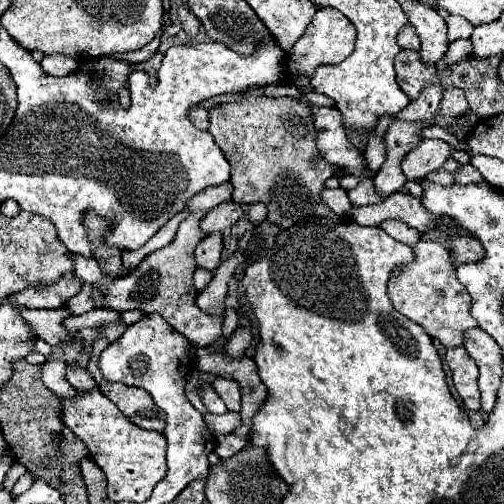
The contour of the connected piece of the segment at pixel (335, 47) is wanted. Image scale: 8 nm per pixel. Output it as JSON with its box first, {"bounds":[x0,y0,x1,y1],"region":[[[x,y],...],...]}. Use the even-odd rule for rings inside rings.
{"bounds":[286,9,356,77],"region":[[[320,9],[320,11],[314,13],[304,35],[296,41],[294,53],[286,55],[286,71],[308,73],[312,77],[312,73],[318,65],[336,65],[336,63],[344,61],[354,49],[354,39],[356,39],[354,25],[340,11]]]}

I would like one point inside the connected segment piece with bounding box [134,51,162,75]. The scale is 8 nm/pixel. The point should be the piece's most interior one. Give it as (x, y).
(151, 66)

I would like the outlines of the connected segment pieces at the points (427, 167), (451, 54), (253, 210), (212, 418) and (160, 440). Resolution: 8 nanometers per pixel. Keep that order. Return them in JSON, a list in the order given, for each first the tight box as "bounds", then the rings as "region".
[{"bounds":[402,139,454,179],"region":[[[422,139],[414,149],[410,149],[402,159],[402,173],[406,179],[422,179],[430,171],[438,171],[448,157],[452,157],[454,147],[440,139]]]},{"bounds":[444,39,472,67],"region":[[[458,39],[454,43],[450,43],[446,55],[444,55],[444,61],[448,67],[464,61],[468,55],[472,53],[472,41],[470,39]]]},{"bounds":[248,203,266,225],"region":[[[252,203],[250,209],[248,209],[248,217],[254,225],[262,223],[266,219],[266,205],[264,203]]]},{"bounds":[204,413,240,435],"region":[[[206,413],[204,415],[204,421],[208,425],[208,429],[212,433],[218,433],[218,435],[226,435],[226,433],[232,433],[238,425],[240,425],[240,413],[222,413],[222,415],[214,415],[214,413]]]},{"bounds":[60,389,167,503],"region":[[[98,389],[76,391],[72,399],[60,399],[62,421],[88,447],[90,457],[106,475],[106,491],[112,501],[142,503],[152,495],[156,483],[166,475],[167,440],[158,431],[144,431],[130,423],[120,409]]]}]

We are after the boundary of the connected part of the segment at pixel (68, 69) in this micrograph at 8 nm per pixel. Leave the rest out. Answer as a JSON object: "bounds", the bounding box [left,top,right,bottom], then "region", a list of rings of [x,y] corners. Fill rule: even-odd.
{"bounds":[42,55,78,77],"region":[[[46,55],[42,61],[42,71],[46,75],[52,75],[52,77],[62,77],[62,75],[68,75],[68,73],[74,73],[78,71],[78,63],[66,55]]]}

